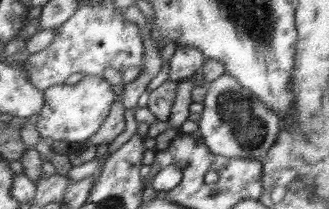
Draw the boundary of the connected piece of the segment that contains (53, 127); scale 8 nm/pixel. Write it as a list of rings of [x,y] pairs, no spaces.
[[[102,75],[84,76],[79,82],[72,85],[65,83],[53,85],[44,91],[43,95],[45,103],[34,118],[38,133],[43,139],[50,137],[54,141],[69,143],[88,143],[88,139],[100,129],[100,125],[108,117],[115,97],[112,86]]]

